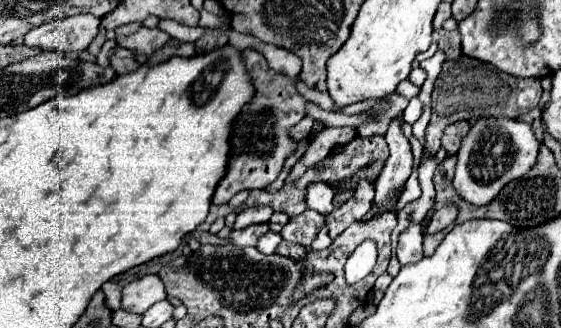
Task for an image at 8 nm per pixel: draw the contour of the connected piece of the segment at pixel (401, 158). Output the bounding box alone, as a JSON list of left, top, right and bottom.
[375,117,413,211]

